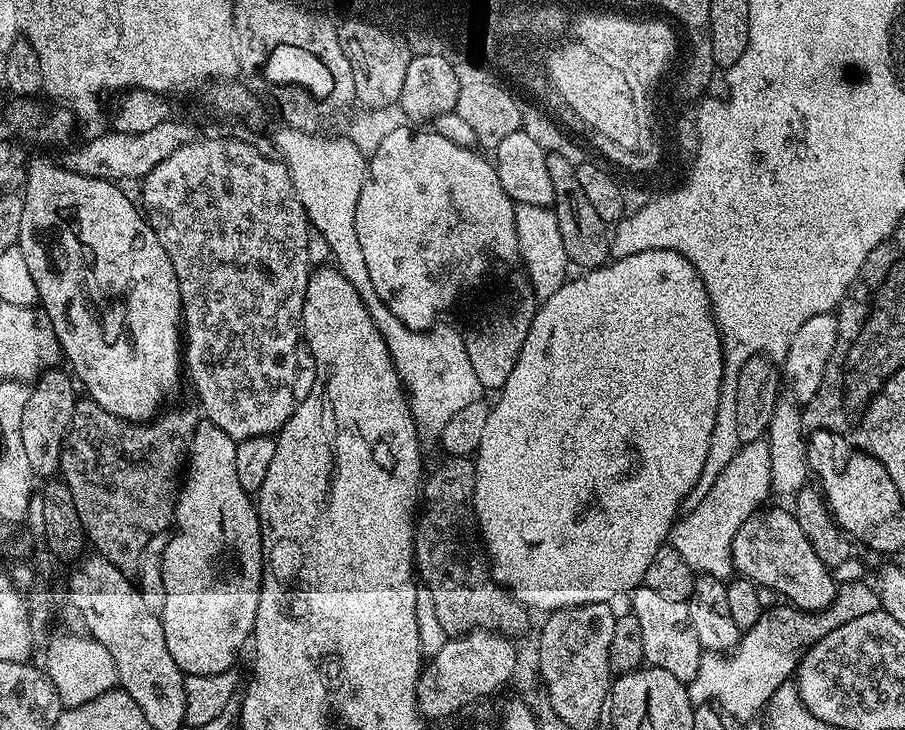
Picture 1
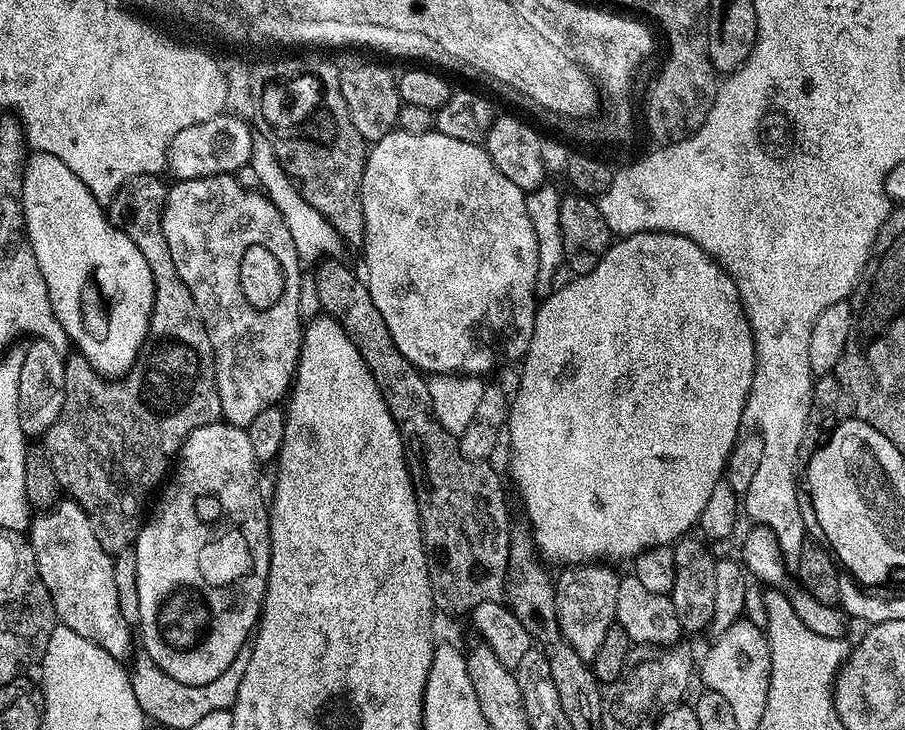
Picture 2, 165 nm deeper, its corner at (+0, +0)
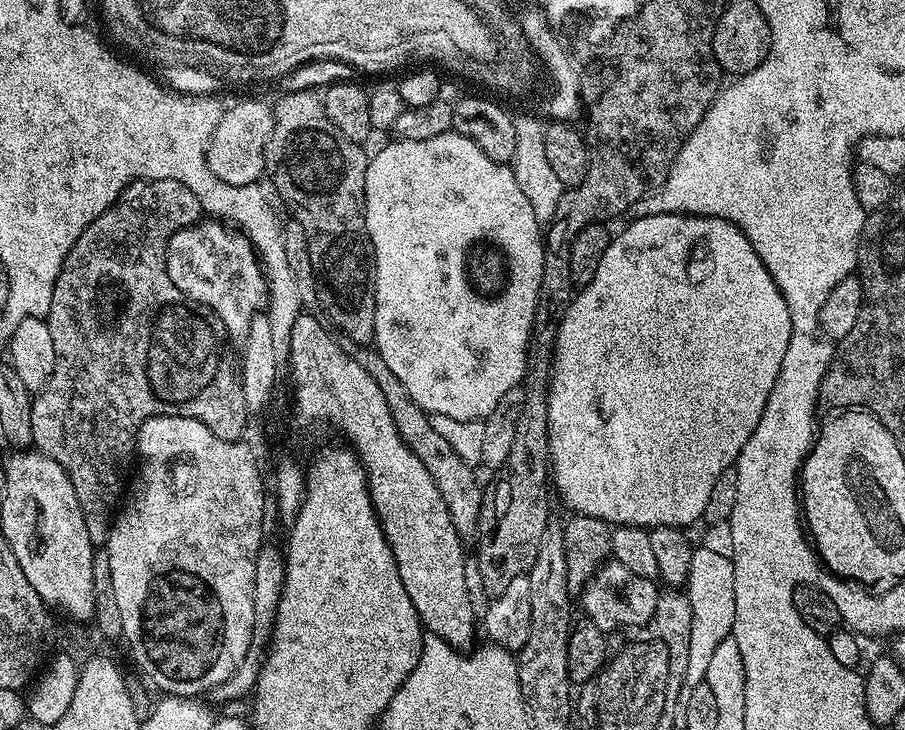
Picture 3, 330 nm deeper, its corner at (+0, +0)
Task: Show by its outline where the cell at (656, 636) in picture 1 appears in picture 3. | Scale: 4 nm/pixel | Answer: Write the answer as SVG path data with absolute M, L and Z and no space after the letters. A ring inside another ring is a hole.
M609 559L596 569L596 575L588 579L578 596L578 604L584 607L587 619L594 626L598 626L604 633L612 634L615 628L635 630L648 621L658 606L658 591L656 580L638 578L631 570L626 570L622 562Z

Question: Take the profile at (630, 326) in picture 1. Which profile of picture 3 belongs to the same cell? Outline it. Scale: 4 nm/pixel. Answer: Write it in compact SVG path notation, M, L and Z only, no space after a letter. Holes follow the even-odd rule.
M659 212L653 216L636 216L633 221L633 224L626 225L617 236L615 233L609 239L606 254L602 254L602 262L598 262L598 270L594 270L594 278L573 295L572 301L564 311L563 318L560 319L556 345L552 351L552 377L548 387L548 458L550 461L550 476L554 481L555 491L556 488L560 491L565 506L572 508L568 510L573 513L605 520L609 526L625 524L626 526L638 526L649 530L670 526L671 528L684 530L689 527L687 524L694 523L696 519L699 521L703 517L706 502L714 491L714 482L718 482L718 478L722 473L729 471L735 465L736 460L740 457L742 446L746 446L750 434L754 434L754 430L758 426L758 418L762 418L762 410L766 410L766 398L770 398L770 394L774 390L778 370L782 370L782 358L786 358L786 346L790 346L790 334L792 333L790 310L786 306L786 298L782 298L774 278L770 278L766 266L762 266L762 258L758 258L758 254L754 254L754 246L748 241L746 234L742 234L742 230L738 230L738 226L734 226L729 220L714 218L713 216L689 216L683 212Z

